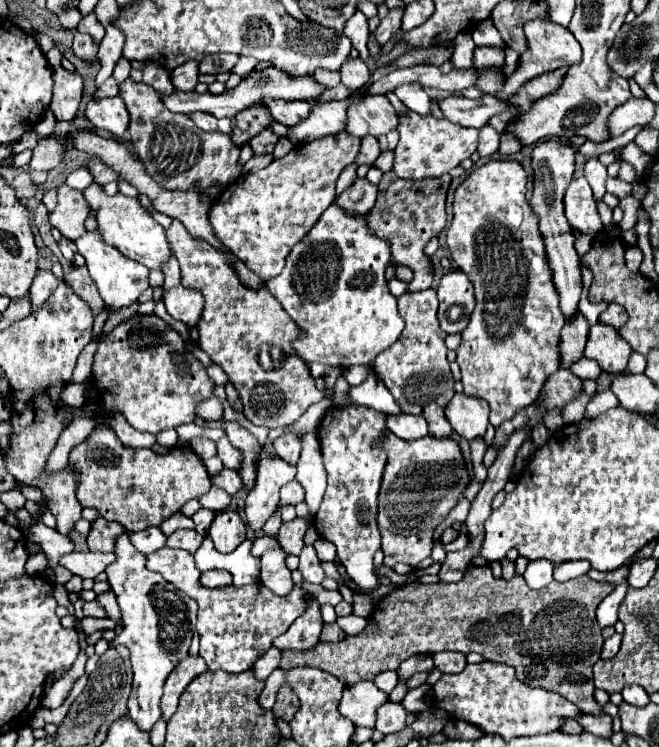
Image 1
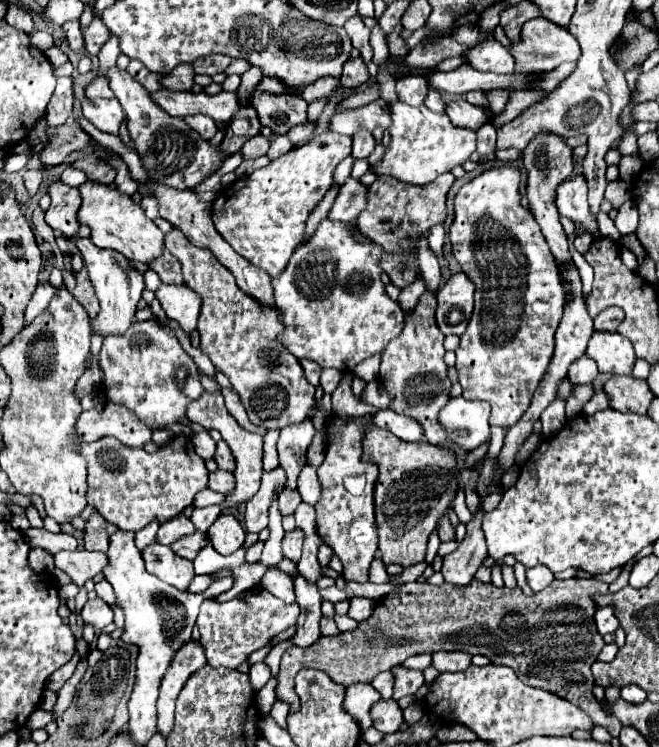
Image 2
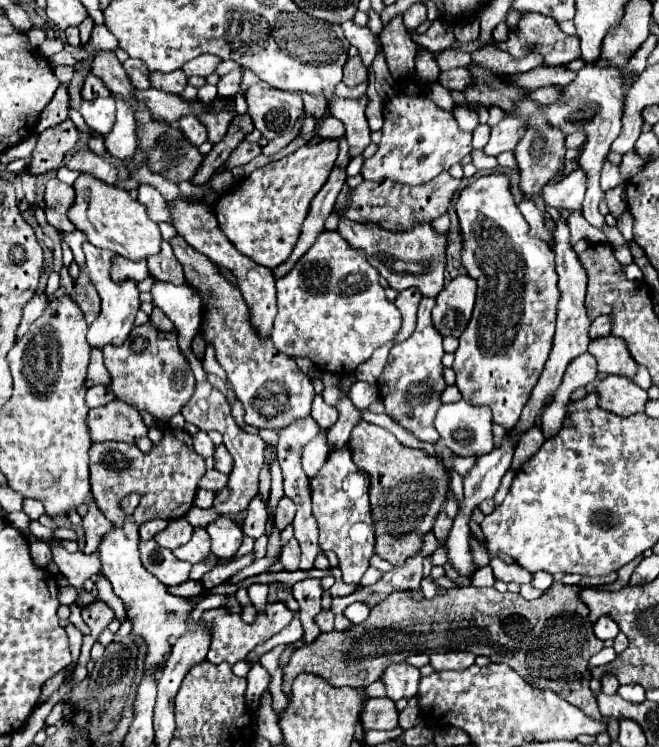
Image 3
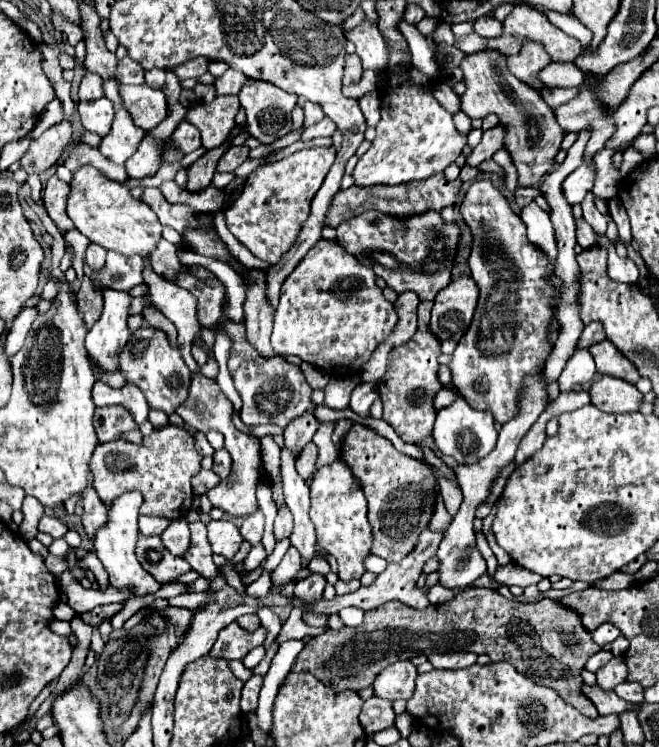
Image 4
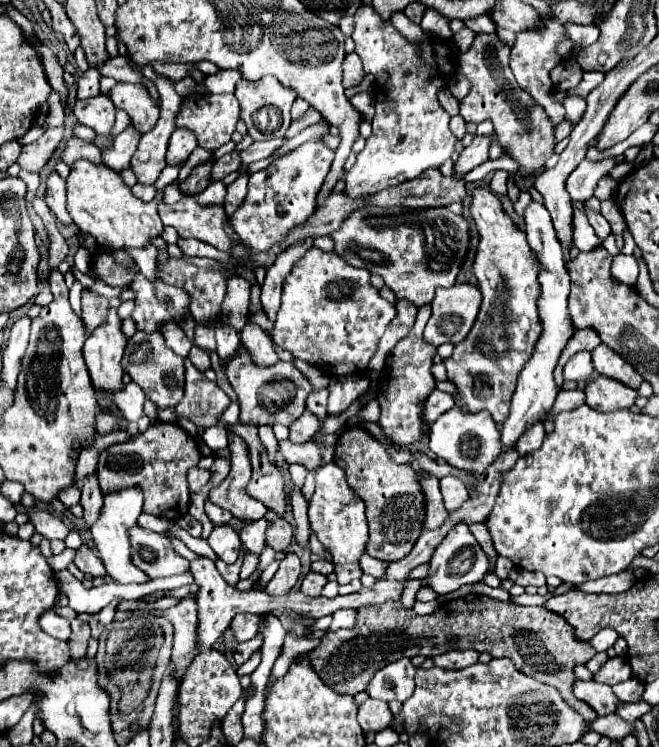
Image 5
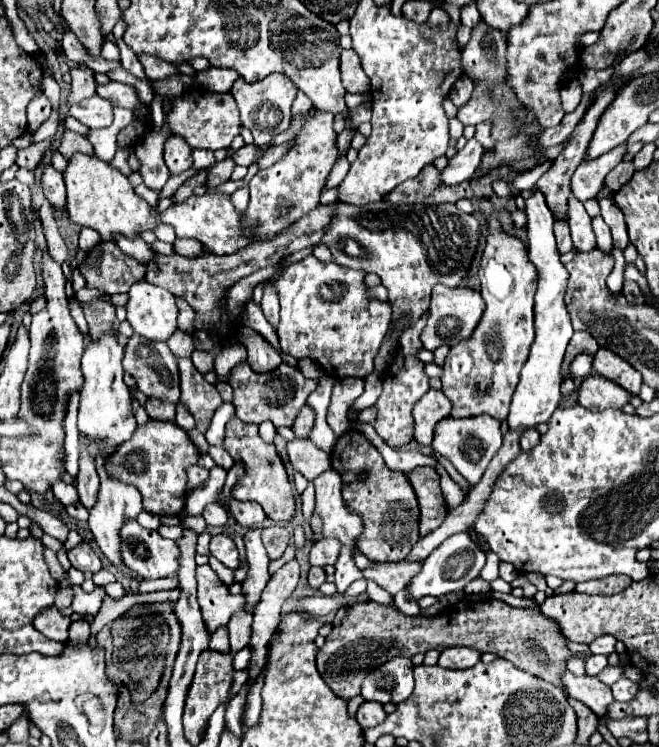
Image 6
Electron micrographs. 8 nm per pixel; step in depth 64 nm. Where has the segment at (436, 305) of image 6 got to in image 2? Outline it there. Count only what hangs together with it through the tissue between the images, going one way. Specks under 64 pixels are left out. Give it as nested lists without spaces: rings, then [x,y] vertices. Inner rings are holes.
[[[460,272],[454,274],[438,292],[438,308],[436,308],[436,324],[448,336],[462,336],[474,308],[474,284],[472,280]]]

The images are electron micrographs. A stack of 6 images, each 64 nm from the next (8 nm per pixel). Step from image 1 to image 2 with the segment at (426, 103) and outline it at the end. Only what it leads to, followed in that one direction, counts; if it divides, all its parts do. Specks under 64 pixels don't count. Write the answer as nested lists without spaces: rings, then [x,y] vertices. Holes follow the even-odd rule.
[[[410,74],[402,80],[398,80],[396,84],[396,92],[398,92],[398,98],[406,104],[412,104],[412,106],[418,106],[424,102],[426,98],[426,92],[428,92],[428,82],[420,76],[420,74]]]

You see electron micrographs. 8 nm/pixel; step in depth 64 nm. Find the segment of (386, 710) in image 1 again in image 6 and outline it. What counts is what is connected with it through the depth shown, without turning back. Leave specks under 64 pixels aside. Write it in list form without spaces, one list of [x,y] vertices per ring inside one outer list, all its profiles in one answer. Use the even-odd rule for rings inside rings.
[[[362,702],[358,708],[358,714],[356,714],[356,720],[364,730],[372,728],[376,724],[382,724],[384,718],[386,718],[386,712],[384,712],[382,704],[374,704],[374,702]]]

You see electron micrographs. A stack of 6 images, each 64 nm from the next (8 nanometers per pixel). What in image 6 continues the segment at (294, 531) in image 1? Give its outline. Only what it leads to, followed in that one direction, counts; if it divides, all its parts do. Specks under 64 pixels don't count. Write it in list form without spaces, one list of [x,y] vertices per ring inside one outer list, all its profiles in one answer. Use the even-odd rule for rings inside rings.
[[[296,560],[284,564],[276,574],[272,574],[268,586],[262,592],[262,598],[258,602],[258,608],[254,610],[254,622],[252,622],[252,636],[248,642],[248,648],[252,650],[250,662],[248,662],[248,686],[256,682],[260,676],[266,656],[268,656],[268,642],[280,622],[280,612],[284,600],[294,592],[300,578],[300,566]]]

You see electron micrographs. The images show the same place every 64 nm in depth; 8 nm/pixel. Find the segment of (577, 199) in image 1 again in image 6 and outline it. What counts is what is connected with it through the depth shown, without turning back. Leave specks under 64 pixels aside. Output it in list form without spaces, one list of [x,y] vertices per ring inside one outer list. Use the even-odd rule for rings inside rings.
[[[624,142],[618,148],[612,148],[610,152],[606,152],[604,156],[596,158],[596,160],[584,160],[578,170],[572,176],[572,192],[576,194],[576,198],[580,202],[586,202],[590,198],[596,198],[596,194],[602,190],[604,186],[604,178],[606,174],[624,160],[626,156],[626,148],[628,142]]]

